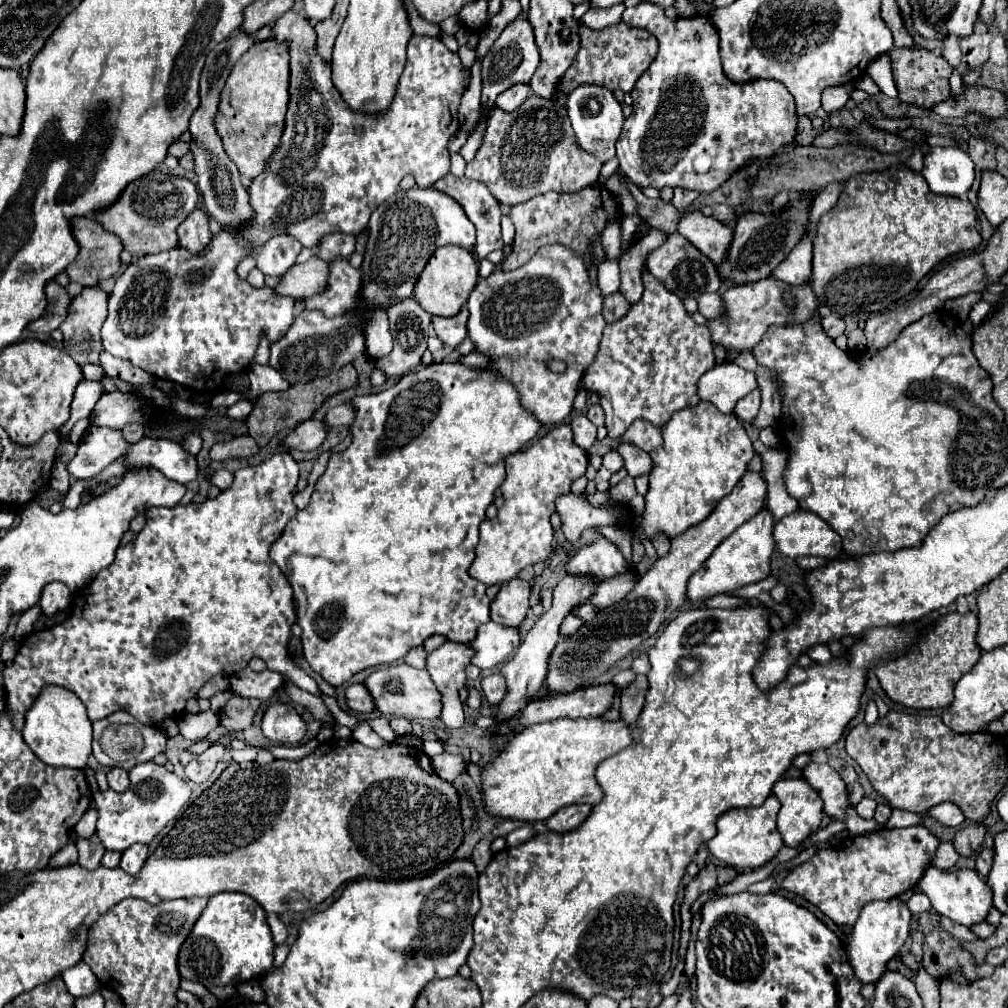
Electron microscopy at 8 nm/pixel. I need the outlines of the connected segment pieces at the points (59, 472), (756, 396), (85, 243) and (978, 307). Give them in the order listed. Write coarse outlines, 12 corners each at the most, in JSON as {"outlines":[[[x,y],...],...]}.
{"outlines":[[[55,460],[51,486],[59,492],[69,490],[69,472]],[[759,390],[741,398],[735,414],[743,422],[753,422],[761,406]],[[73,218],[77,258],[65,268],[81,286],[119,272],[123,250],[93,218]],[[985,300],[969,310],[973,326],[979,326],[993,312],[993,304]]]}

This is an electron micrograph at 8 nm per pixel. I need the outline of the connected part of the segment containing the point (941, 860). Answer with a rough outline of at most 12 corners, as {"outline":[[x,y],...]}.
{"outline":[[941,842],[933,866],[949,870],[955,866],[959,852],[953,842]]}

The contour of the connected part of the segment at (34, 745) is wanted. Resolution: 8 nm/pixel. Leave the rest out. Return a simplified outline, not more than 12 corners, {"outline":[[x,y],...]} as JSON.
{"outline":[[61,686],[25,714],[23,738],[49,766],[85,768],[91,722]]}

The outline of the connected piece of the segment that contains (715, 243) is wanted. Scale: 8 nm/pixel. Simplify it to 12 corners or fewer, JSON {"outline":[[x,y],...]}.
{"outline":[[687,212],[679,234],[715,264],[725,262],[733,230],[703,212]]}

